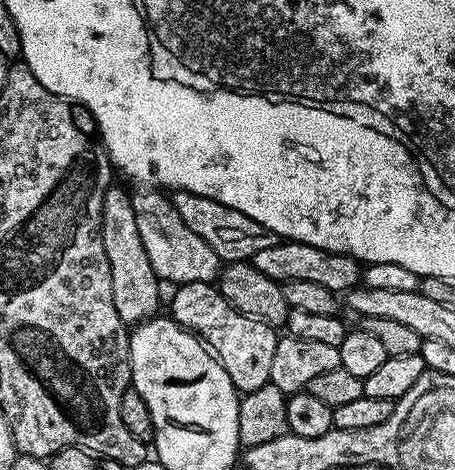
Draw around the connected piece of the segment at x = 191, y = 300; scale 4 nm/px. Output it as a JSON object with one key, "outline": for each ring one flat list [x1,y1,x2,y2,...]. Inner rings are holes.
{"outline":[[212,283,176,286,170,309,172,320,188,332,196,334,220,360,222,367,226,367,237,391,246,394,269,384,270,363,274,360,274,347,278,340,277,330,273,326,242,315,234,307,230,307,219,288]]}

